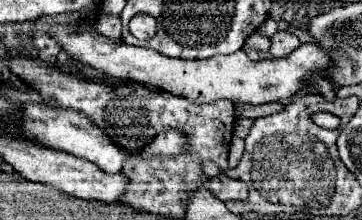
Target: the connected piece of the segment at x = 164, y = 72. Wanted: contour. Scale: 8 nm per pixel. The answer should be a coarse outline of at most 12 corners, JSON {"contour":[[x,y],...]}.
{"contour":[[56,25],[62,49],[110,77],[198,105],[272,103],[330,63],[310,43],[204,61]]}

